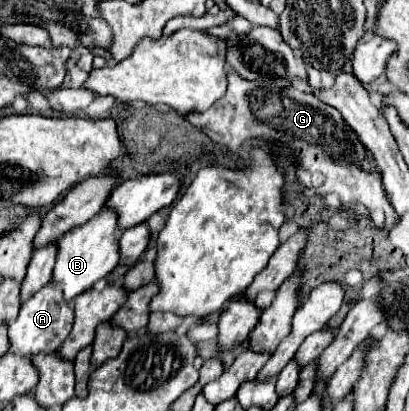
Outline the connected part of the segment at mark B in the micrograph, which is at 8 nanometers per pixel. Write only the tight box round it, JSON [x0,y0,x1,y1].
[52,210,118,302]

